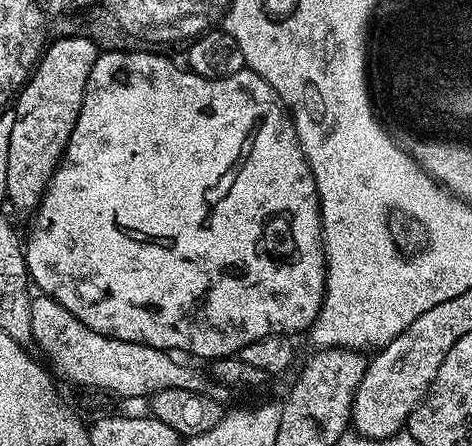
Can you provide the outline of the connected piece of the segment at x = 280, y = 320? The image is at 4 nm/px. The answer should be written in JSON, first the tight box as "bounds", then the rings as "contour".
{"bounds":[24,51,326,359],"contour":[[[153,51],[140,53],[99,52],[96,63],[92,67],[92,75],[86,84],[86,94],[82,100],[82,110],[76,119],[76,127],[68,139],[66,151],[62,154],[62,162],[59,163],[57,171],[52,175],[50,186],[46,189],[42,201],[33,214],[34,230],[31,231],[30,238],[25,238],[24,241],[26,272],[33,288],[39,294],[51,297],[56,303],[60,303],[60,307],[72,311],[72,315],[76,315],[76,319],[80,319],[80,323],[84,323],[84,327],[88,327],[100,335],[112,339],[124,339],[128,343],[140,343],[157,349],[177,351],[179,354],[191,353],[194,357],[208,357],[207,359],[233,357],[241,354],[242,349],[248,347],[248,343],[256,343],[270,333],[295,335],[294,333],[300,332],[301,329],[302,332],[309,330],[315,319],[318,318],[318,312],[322,310],[322,300],[326,297],[326,253],[322,250],[322,212],[318,206],[316,183],[310,165],[306,162],[304,151],[298,142],[293,116],[279,101],[274,88],[250,69],[241,69],[236,75],[228,75],[224,79],[208,79],[190,72],[189,68],[182,66],[181,69],[176,62],[169,61],[168,58],[169,56]]]}

